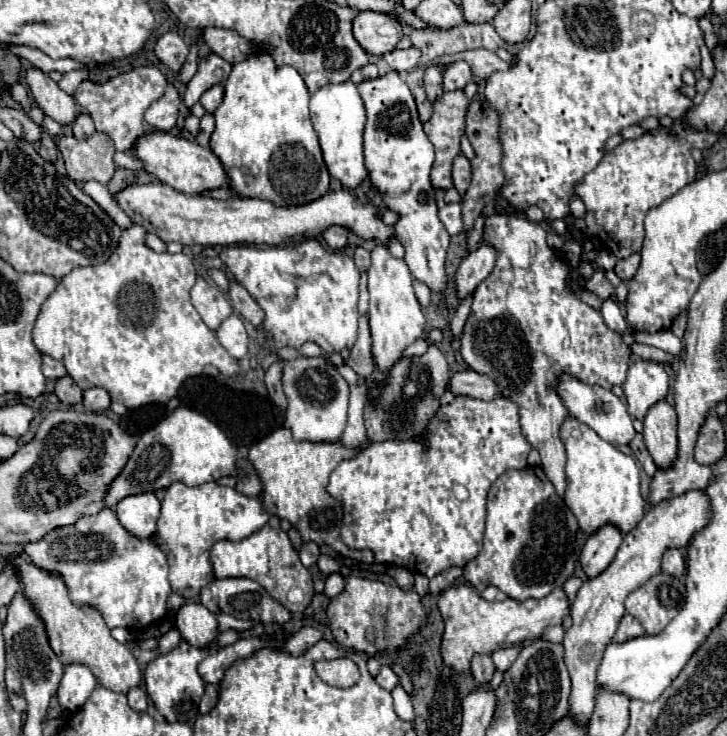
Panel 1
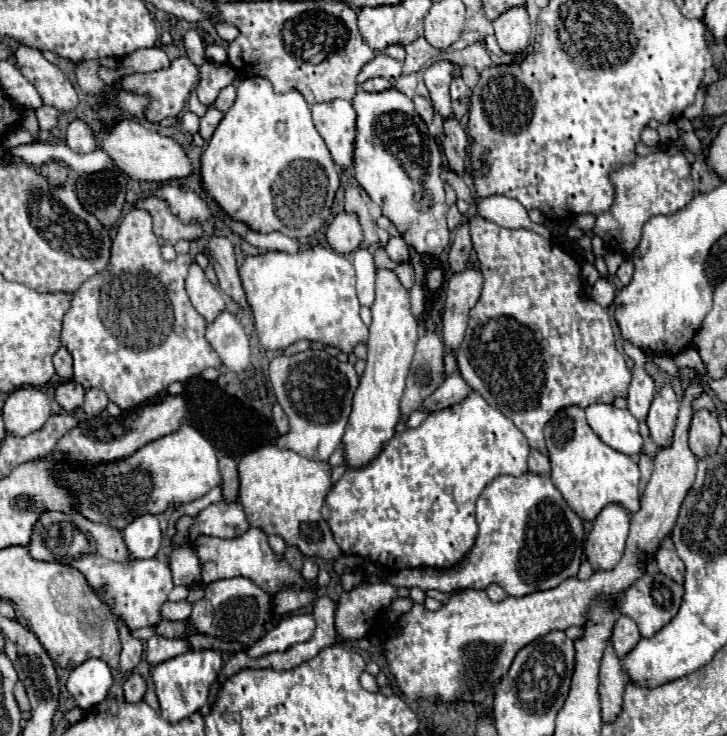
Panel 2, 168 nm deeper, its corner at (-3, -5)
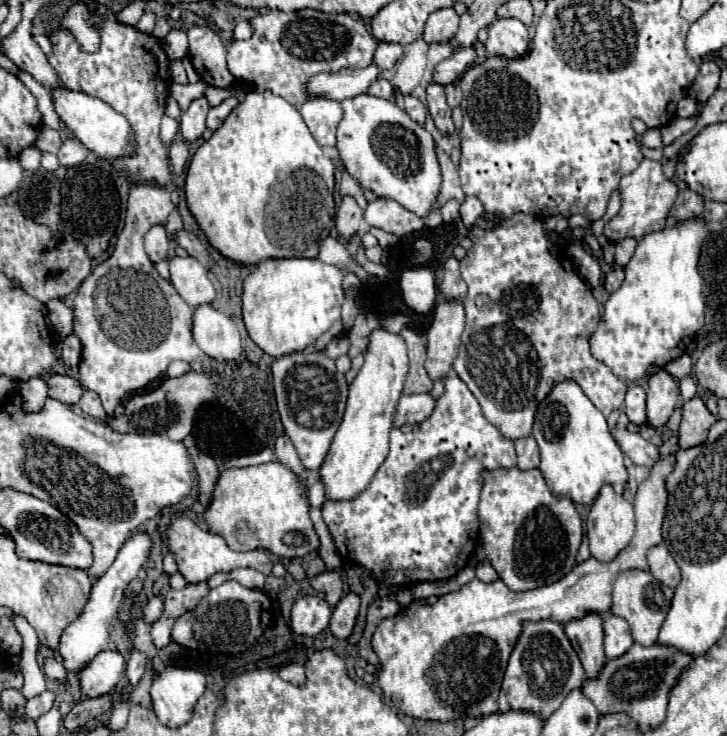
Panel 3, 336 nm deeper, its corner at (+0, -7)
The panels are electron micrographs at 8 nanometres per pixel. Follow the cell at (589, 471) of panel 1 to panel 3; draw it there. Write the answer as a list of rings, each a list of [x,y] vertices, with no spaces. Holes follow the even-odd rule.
[[[565,381],[565,383],[557,383],[557,387],[553,387],[553,391],[549,393],[549,399],[545,399],[545,403],[541,403],[537,409],[533,435],[537,435],[537,445],[541,449],[539,471],[547,483],[549,491],[555,497],[567,497],[573,503],[591,505],[597,499],[603,485],[611,485],[619,495],[625,491],[627,469],[623,465],[623,453],[621,453],[619,445],[615,443],[603,413],[593,407],[593,403],[585,397],[585,393],[581,391],[581,387],[577,387],[577,383]]]

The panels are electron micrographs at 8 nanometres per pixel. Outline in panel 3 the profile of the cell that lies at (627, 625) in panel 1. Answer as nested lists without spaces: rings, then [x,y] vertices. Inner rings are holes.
[[[609,613],[603,615],[603,629],[605,629],[605,655],[607,659],[617,659],[629,651],[633,645],[631,627],[625,619]]]

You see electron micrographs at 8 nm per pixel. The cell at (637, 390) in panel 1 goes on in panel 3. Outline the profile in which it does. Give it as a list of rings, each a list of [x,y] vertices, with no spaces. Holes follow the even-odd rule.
[[[629,385],[627,395],[625,395],[625,413],[631,423],[643,425],[647,423],[645,417],[645,389],[641,385]]]

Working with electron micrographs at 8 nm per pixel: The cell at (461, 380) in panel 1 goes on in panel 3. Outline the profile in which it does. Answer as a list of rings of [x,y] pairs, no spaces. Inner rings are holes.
[[[421,393],[421,395],[401,395],[399,405],[397,405],[397,415],[395,415],[395,427],[401,427],[405,423],[423,423],[435,409],[437,399],[431,393]]]

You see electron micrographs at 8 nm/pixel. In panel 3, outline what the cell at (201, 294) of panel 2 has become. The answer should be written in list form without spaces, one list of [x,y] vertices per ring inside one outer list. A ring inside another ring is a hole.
[[[173,257],[169,263],[171,283],[177,293],[189,303],[189,307],[197,309],[199,305],[215,301],[215,287],[207,277],[207,269],[197,263],[193,257]]]

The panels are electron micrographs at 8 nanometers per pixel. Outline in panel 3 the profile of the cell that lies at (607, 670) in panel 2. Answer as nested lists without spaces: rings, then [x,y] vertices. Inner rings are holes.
[[[587,615],[579,621],[569,621],[565,633],[577,651],[589,679],[597,679],[607,663],[603,649],[603,619],[599,615]]]

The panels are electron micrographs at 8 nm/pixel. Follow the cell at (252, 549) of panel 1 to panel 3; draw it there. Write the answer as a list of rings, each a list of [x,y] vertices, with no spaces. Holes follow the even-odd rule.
[[[185,515],[173,519],[173,523],[167,529],[169,539],[169,551],[175,553],[175,559],[179,563],[181,575],[187,579],[187,583],[203,583],[215,573],[229,573],[239,567],[251,567],[255,571],[261,571],[263,575],[269,575],[269,553],[265,549],[255,551],[233,551],[225,543],[221,535],[215,535],[211,531],[205,531],[195,521],[187,519]]]

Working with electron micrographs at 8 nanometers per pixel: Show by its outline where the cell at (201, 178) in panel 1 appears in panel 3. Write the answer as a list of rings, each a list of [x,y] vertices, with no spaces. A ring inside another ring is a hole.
[[[57,89],[51,91],[53,101],[55,101],[55,111],[61,117],[61,121],[75,133],[75,137],[97,157],[103,157],[107,161],[119,159],[119,157],[133,157],[137,155],[135,151],[135,135],[129,125],[129,121],[113,111],[107,103],[101,103],[101,99],[93,99],[89,95],[81,95],[69,89]]]

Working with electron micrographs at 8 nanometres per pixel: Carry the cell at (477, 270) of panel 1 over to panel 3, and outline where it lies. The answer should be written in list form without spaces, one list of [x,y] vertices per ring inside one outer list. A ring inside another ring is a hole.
[[[447,299],[435,305],[433,323],[427,331],[427,371],[431,379],[439,379],[449,373],[457,349],[461,343],[461,333],[465,329],[465,309],[461,299]]]

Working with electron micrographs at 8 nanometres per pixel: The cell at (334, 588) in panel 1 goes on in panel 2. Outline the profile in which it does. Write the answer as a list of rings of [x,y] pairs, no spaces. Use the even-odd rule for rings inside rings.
[[[524,473],[520,477],[512,475],[500,475],[492,479],[484,493],[476,501],[476,519],[478,519],[478,537],[474,547],[468,551],[468,557],[460,561],[460,565],[452,569],[408,569],[400,571],[396,575],[379,578],[374,575],[365,575],[370,584],[380,581],[398,585],[398,587],[420,587],[424,591],[438,589],[438,591],[458,591],[458,589],[486,589],[490,583],[498,583],[508,595],[522,597],[534,591],[554,589],[564,579],[578,573],[578,565],[582,561],[582,539],[584,539],[584,527],[582,519],[566,505],[560,491],[552,485],[550,477],[536,477],[532,473]]]

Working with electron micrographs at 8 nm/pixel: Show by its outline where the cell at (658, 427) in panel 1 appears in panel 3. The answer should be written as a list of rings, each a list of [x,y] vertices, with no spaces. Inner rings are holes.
[[[663,369],[659,373],[653,373],[649,377],[649,389],[647,389],[647,423],[653,429],[667,425],[677,405],[677,399],[679,399],[677,381]]]

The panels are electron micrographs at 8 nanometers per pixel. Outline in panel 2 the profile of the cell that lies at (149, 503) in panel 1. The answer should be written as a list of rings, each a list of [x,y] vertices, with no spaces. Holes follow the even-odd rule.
[[[142,515],[134,519],[124,529],[124,543],[128,549],[128,557],[136,559],[152,559],[156,557],[162,545],[162,529],[154,515]]]

